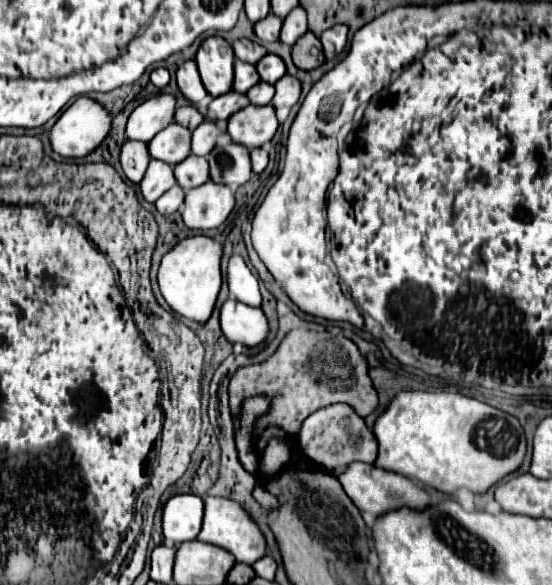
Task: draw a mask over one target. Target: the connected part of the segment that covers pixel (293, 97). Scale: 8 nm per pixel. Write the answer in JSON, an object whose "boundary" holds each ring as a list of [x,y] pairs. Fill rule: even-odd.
{"boundary":[[[286,75],[274,87],[276,87],[276,95],[272,99],[272,107],[276,111],[290,111],[300,99],[300,81],[292,75]]]}

